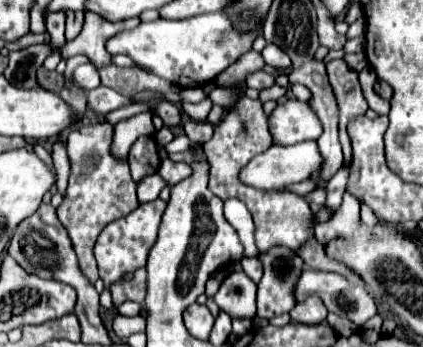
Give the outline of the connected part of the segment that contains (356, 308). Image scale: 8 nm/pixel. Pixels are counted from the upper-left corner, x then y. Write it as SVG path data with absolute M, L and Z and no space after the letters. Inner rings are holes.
M305 271L299 277L295 297L305 301L309 295L319 295L331 313L351 319L357 327L377 313L375 299L365 291L363 283L349 281L339 273Z

